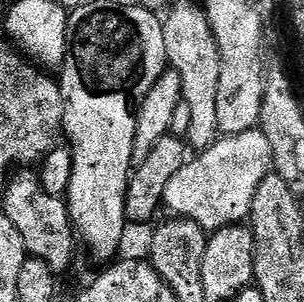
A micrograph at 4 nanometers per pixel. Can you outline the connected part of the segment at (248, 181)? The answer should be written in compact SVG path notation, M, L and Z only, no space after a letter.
M260 128L223 135L208 149L191 157L172 176L168 192L164 192L165 209L170 209L171 215L200 224L207 232L239 225L249 217L254 194L265 176L272 172L273 159L271 145Z

